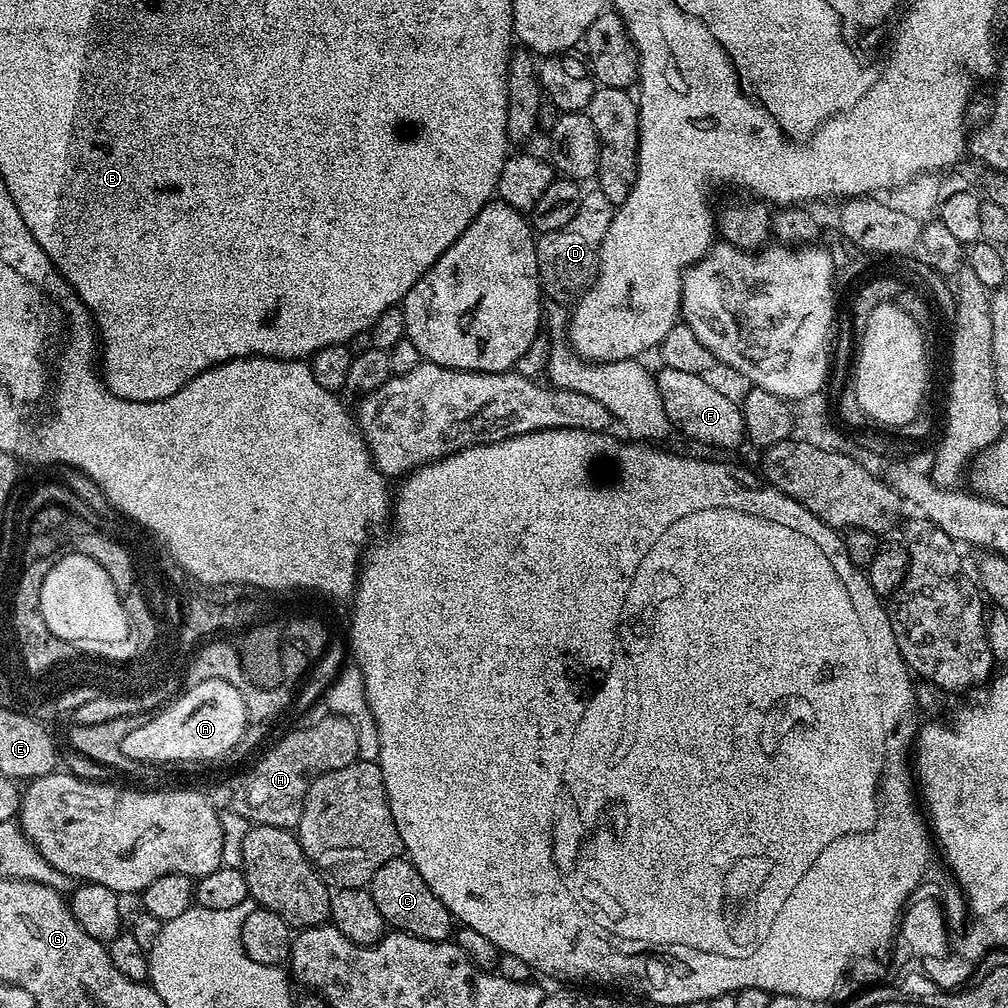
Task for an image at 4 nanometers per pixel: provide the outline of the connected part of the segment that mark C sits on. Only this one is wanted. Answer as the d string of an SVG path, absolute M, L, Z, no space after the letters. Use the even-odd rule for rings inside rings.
M397 858L386 862L386 866L382 866L382 870L374 874L367 889L374 898L378 914L382 914L389 929L405 932L408 936L417 936L423 940L447 941L453 935L454 917L451 910L444 905L442 898L438 898L438 894L434 894L434 890L430 890L430 886L426 886L426 878L418 874L411 860Z

